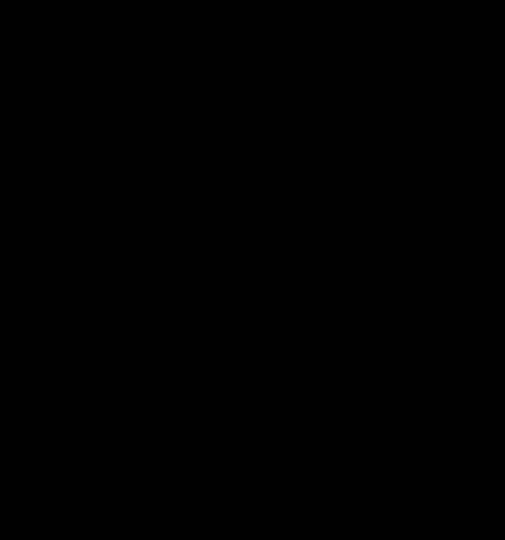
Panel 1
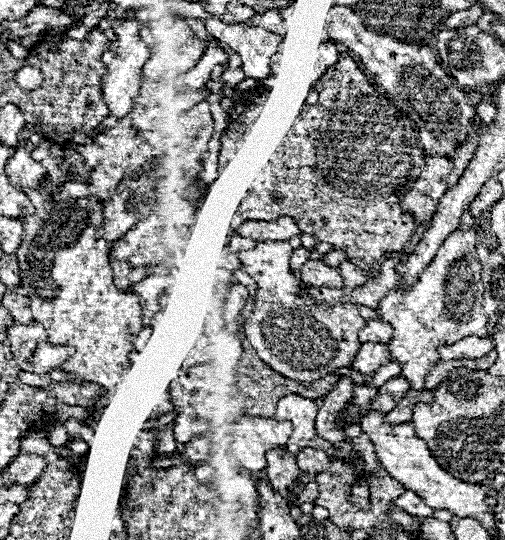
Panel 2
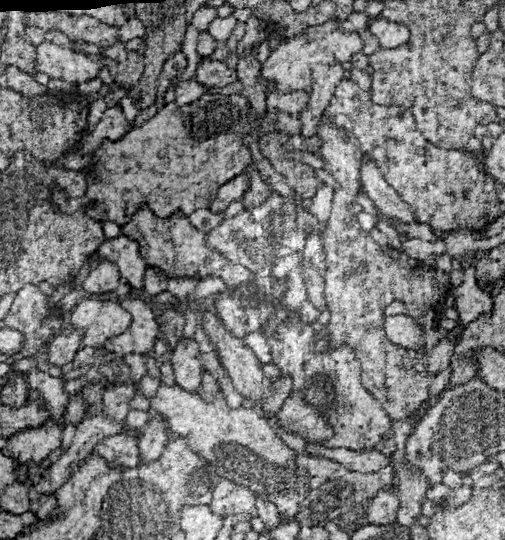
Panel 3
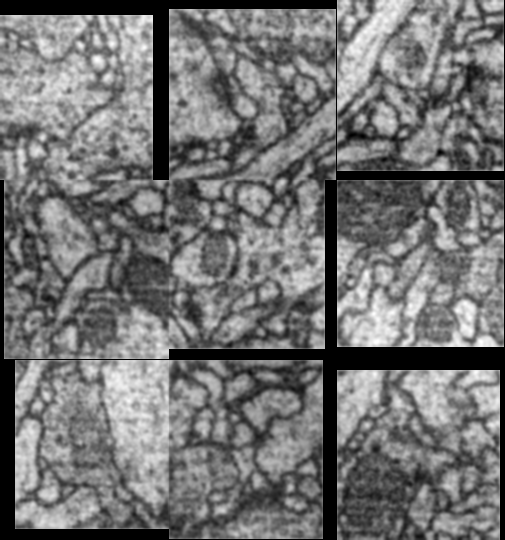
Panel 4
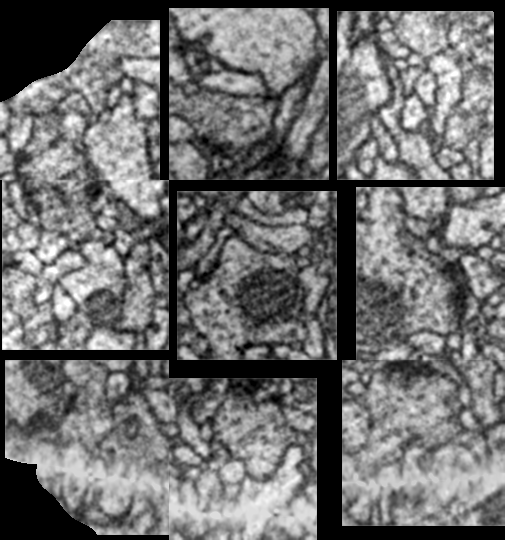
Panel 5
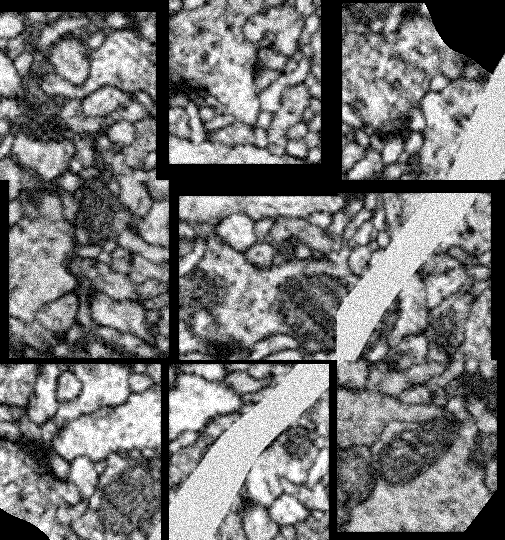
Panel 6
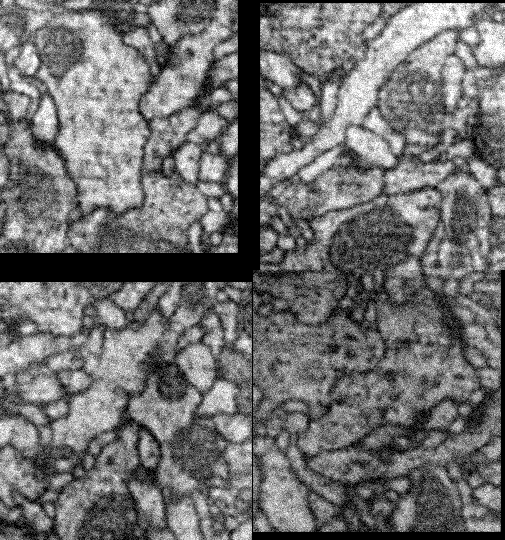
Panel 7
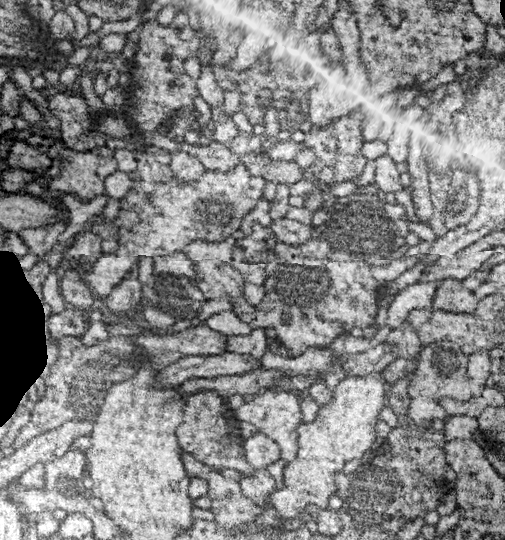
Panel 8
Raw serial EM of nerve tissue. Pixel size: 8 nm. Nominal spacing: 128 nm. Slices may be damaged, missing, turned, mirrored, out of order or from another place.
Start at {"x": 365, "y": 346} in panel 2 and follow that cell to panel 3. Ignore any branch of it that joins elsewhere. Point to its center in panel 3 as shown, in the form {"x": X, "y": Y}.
{"x": 187, "y": 370}

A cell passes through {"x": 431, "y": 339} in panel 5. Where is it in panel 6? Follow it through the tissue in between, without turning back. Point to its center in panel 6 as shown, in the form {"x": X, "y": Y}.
{"x": 174, "y": 121}

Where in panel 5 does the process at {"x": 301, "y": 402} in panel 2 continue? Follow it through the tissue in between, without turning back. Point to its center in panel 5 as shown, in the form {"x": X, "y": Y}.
{"x": 190, "y": 170}

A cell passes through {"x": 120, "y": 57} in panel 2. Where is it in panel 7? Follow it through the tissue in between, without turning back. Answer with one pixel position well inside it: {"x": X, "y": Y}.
{"x": 404, "y": 277}

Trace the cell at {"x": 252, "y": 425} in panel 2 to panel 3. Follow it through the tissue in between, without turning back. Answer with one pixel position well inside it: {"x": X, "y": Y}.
{"x": 100, "y": 321}

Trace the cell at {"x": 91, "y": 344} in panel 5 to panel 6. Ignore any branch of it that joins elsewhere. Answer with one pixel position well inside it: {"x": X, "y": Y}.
{"x": 350, "y": 370}

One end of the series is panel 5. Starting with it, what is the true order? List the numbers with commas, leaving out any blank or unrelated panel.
5, 8, 6, 4, 7, 3, 2

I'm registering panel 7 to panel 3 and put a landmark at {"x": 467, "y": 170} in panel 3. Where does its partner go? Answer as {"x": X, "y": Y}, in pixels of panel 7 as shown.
{"x": 403, "y": 334}

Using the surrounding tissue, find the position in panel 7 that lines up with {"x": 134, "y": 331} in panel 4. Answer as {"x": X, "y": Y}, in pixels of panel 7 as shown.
{"x": 98, "y": 63}

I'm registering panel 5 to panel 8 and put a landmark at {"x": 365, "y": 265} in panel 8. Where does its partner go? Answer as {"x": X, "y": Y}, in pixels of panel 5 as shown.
{"x": 228, "y": 348}

